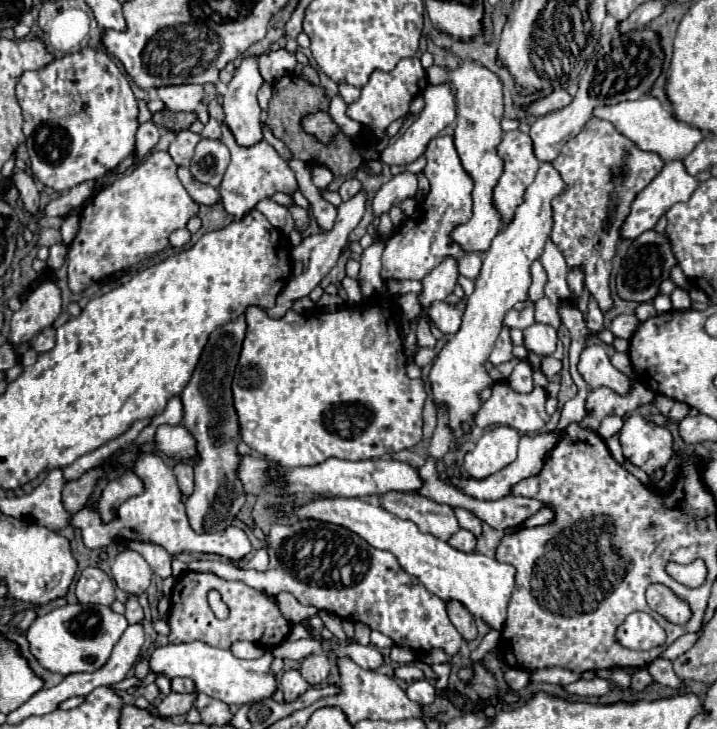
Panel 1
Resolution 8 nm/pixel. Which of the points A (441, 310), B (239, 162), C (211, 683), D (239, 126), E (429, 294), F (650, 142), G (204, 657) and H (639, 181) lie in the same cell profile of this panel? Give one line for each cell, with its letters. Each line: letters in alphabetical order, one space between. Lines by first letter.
A
B
C G
D
E
F
H

